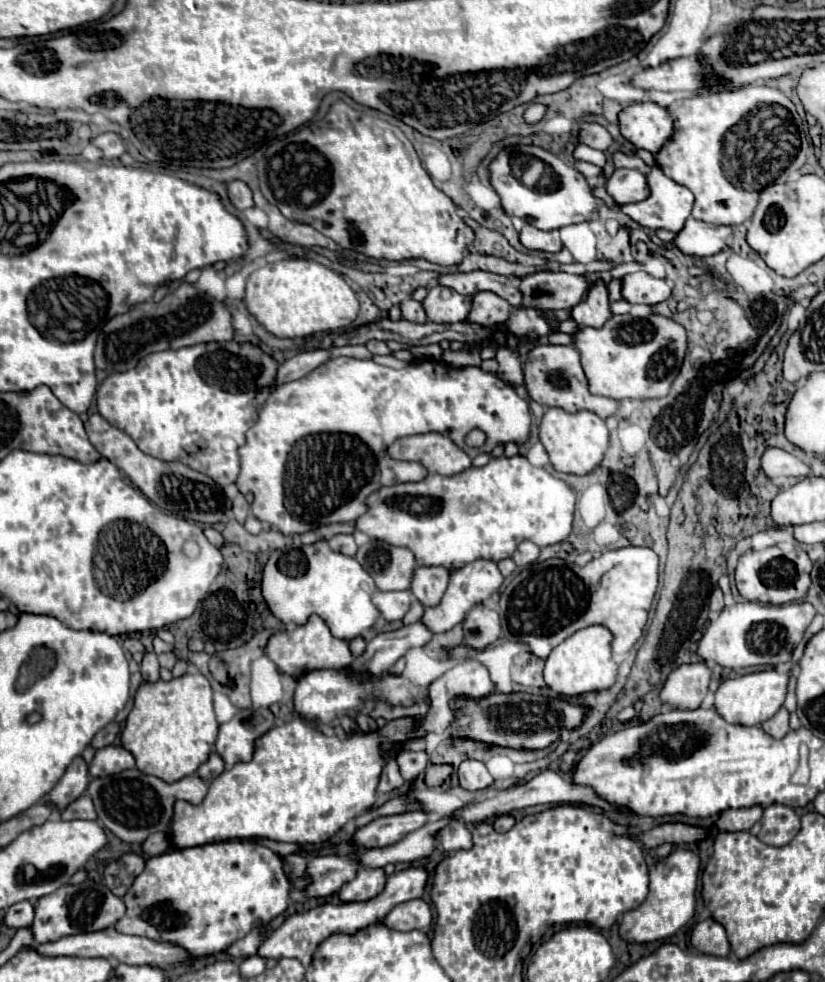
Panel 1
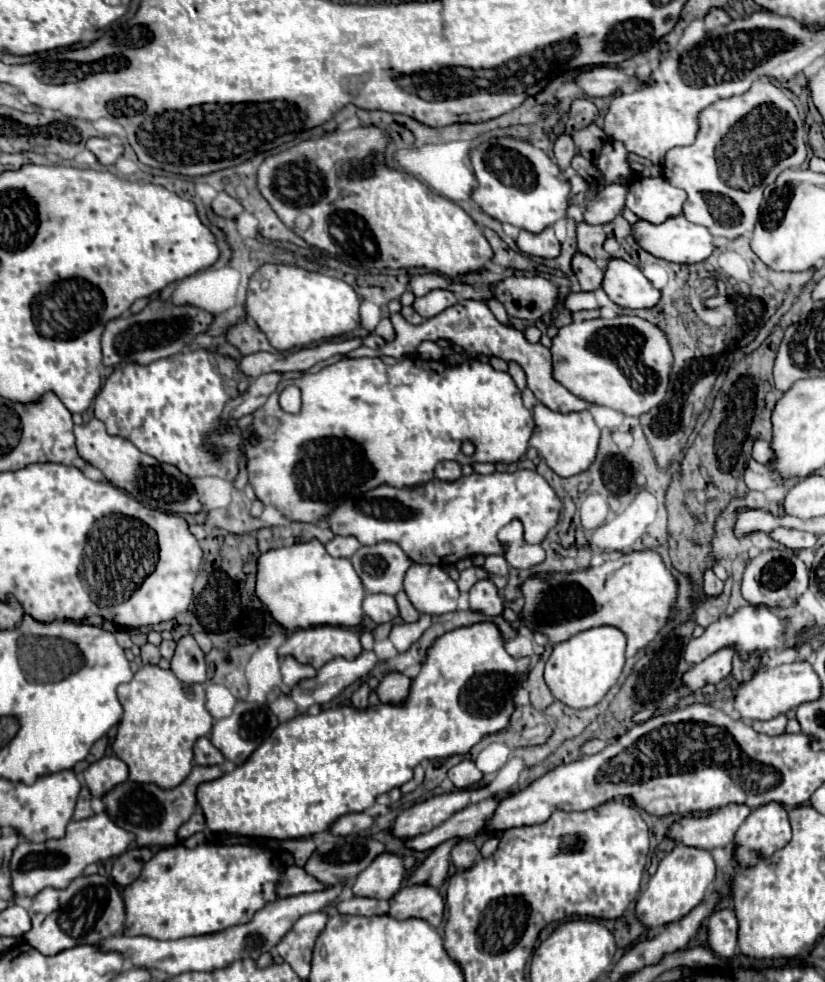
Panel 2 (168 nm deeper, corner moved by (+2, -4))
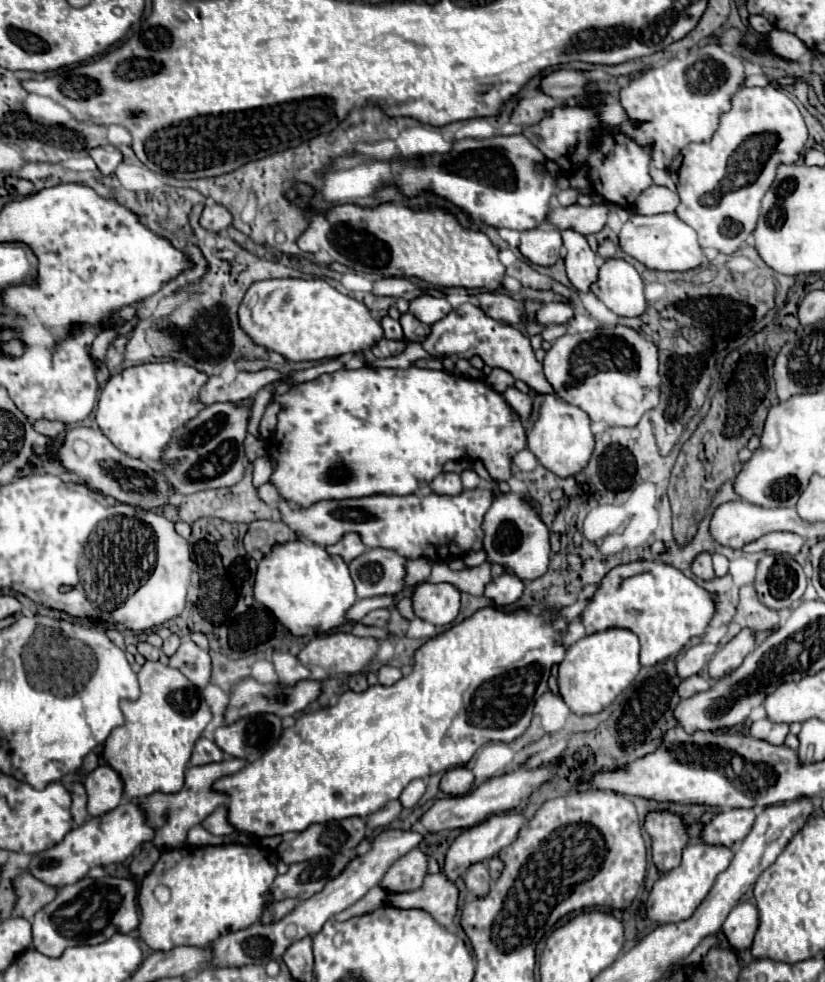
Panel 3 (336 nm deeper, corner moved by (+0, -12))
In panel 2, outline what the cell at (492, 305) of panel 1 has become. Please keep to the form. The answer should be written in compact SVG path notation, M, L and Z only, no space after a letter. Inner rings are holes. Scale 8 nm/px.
M460 300L456 306L446 308L442 314L438 314L434 318L428 318L428 320L424 320L418 326L408 324L400 314L390 314L390 320L392 320L392 326L396 330L394 342L388 342L388 344L384 344L384 348L378 348L378 350L370 350L370 348L362 346L358 350L352 350L348 356L350 358L360 358L360 356L394 356L396 360L402 360L406 356L412 356L422 340L456 340L458 342L460 338L464 338L466 346L468 346L468 348L464 348L464 356L484 354L484 356L488 357L502 358L506 362L510 362L510 360L518 362L522 366L522 370L526 372L528 388L534 392L538 402L542 402L550 410L560 412L560 414L570 414L570 412L590 410L594 406L594 404L574 396L560 382L556 382L556 378L552 376L552 354L550 354L548 348L544 348L542 344L530 344L530 342L526 342L526 338L524 338L524 334L520 330L508 328L508 326L500 324L484 302Z

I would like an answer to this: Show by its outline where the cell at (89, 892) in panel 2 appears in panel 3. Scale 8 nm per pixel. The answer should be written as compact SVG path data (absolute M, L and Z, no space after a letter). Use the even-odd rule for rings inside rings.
M84 876L76 884L62 886L58 896L46 904L32 922L34 948L44 954L58 958L70 946L80 944L102 944L116 932L128 934L138 926L138 884L132 878L90 878Z

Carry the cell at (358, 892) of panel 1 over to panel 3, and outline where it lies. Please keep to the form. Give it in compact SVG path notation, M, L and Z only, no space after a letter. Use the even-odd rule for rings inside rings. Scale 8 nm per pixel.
M414 848L390 866L390 870L382 880L382 886L390 892L410 892L422 886L426 874L428 874L428 856L420 848Z

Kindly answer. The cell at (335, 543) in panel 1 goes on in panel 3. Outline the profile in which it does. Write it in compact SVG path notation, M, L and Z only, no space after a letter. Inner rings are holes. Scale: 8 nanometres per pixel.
M348 532L346 536L342 536L342 540L338 540L338 544L326 546L326 550L330 554L338 554L344 558L344 562L352 562L354 558L358 558L362 552L366 552L366 546L362 544L360 536L356 532Z

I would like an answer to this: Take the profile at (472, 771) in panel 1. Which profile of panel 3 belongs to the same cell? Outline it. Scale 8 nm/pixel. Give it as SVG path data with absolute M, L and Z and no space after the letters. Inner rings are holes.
M452 768L440 780L440 790L448 796L462 796L470 792L474 784L474 774L468 768Z

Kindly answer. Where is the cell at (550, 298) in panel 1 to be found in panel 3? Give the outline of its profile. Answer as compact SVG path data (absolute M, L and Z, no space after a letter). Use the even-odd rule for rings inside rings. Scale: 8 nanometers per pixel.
M480 292L476 298L478 298L478 306L482 308L482 312L486 312L486 316L490 316L494 320L516 324L522 318L520 302L514 300L508 294L502 294L502 292Z

